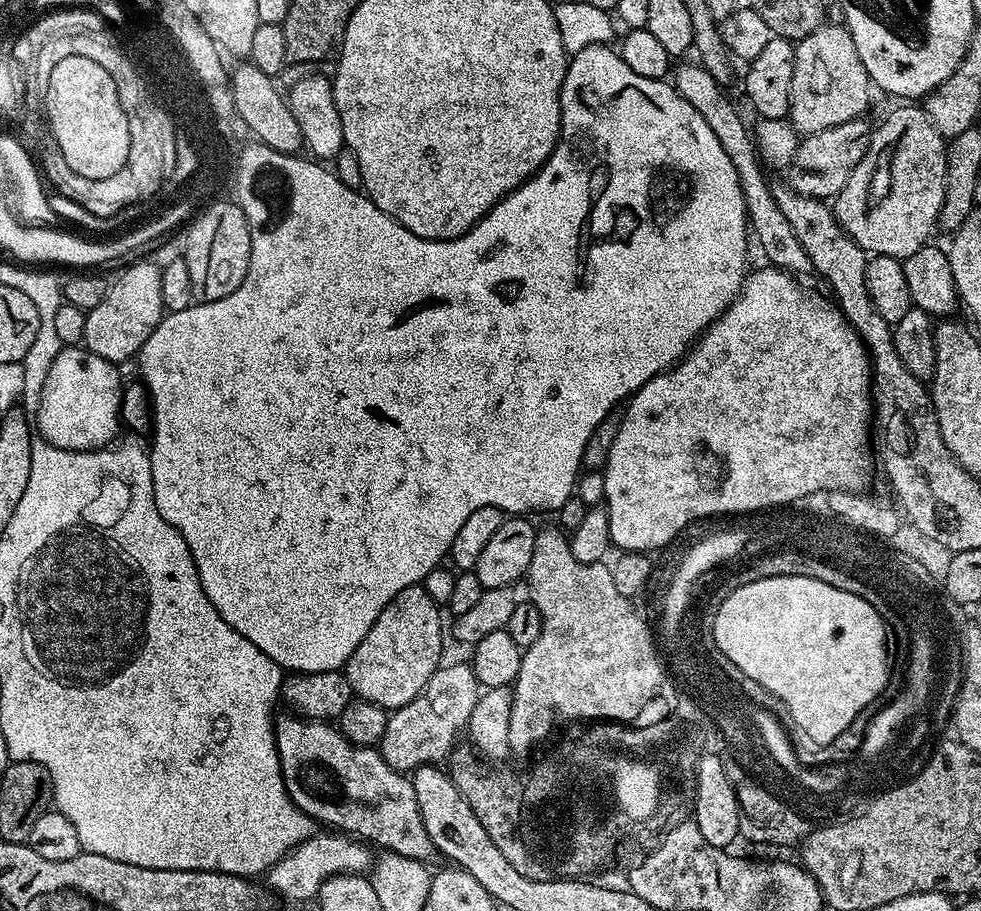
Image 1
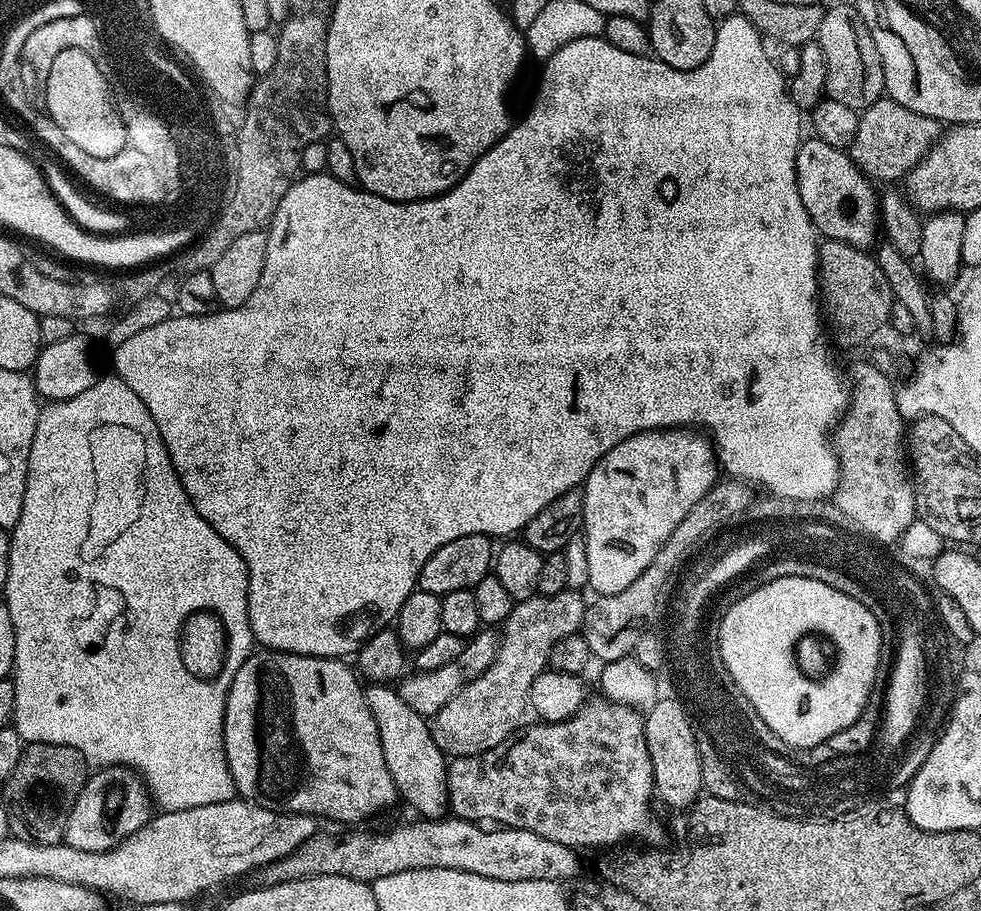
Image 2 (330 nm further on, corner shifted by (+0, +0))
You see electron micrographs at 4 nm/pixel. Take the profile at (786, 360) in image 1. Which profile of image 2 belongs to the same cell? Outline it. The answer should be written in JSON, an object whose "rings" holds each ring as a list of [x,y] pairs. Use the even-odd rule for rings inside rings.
{"rings":[[[662,428],[654,432],[640,432],[618,442],[590,470],[582,485],[584,494],[584,541],[586,562],[590,562],[588,588],[593,593],[609,596],[618,594],[654,562],[654,554],[674,534],[674,526],[694,510],[698,498],[712,489],[718,480],[716,453],[707,437],[696,430]]]}

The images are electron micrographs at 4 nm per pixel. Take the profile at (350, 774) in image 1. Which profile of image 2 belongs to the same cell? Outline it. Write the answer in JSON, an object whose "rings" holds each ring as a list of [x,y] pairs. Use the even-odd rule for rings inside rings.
{"rings":[[[256,650],[238,666],[226,698],[224,749],[234,786],[243,799],[275,812],[325,816],[340,824],[356,824],[397,803],[394,778],[386,770],[378,726],[370,706],[366,706],[365,689],[357,673],[344,664],[347,663],[343,659],[330,656]]]}

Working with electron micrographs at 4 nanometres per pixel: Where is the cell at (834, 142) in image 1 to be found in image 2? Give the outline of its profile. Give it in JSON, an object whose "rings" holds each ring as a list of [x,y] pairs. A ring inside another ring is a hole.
{"rings":[[[887,98],[875,100],[869,108],[859,113],[859,117],[858,130],[854,134],[850,155],[857,168],[873,182],[903,181],[908,171],[922,157],[928,155],[933,144],[942,135],[941,125],[937,121],[930,119],[929,116],[914,114],[914,110],[906,110],[906,106]]]}

